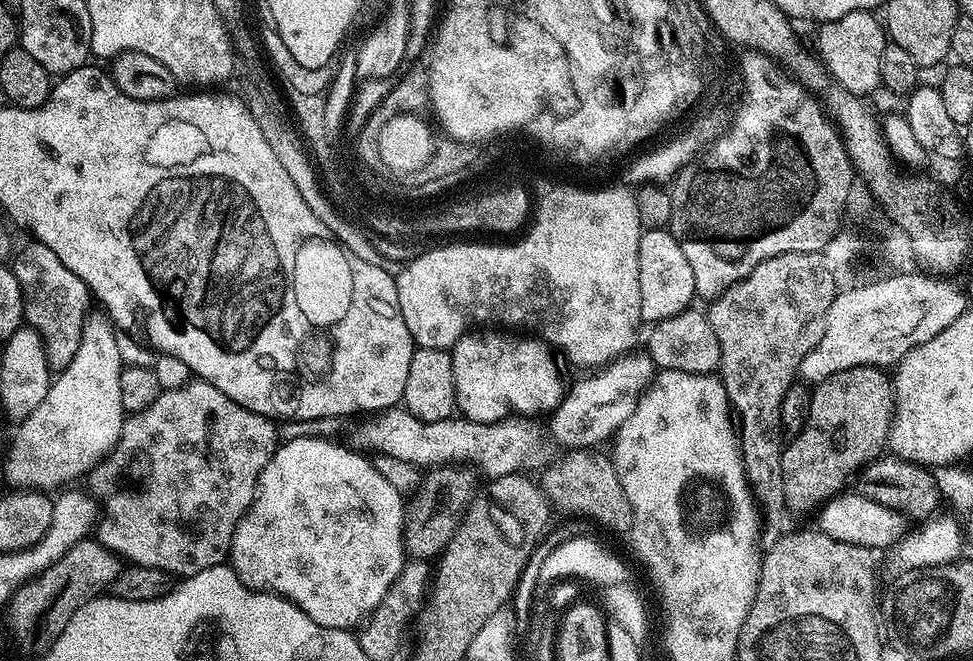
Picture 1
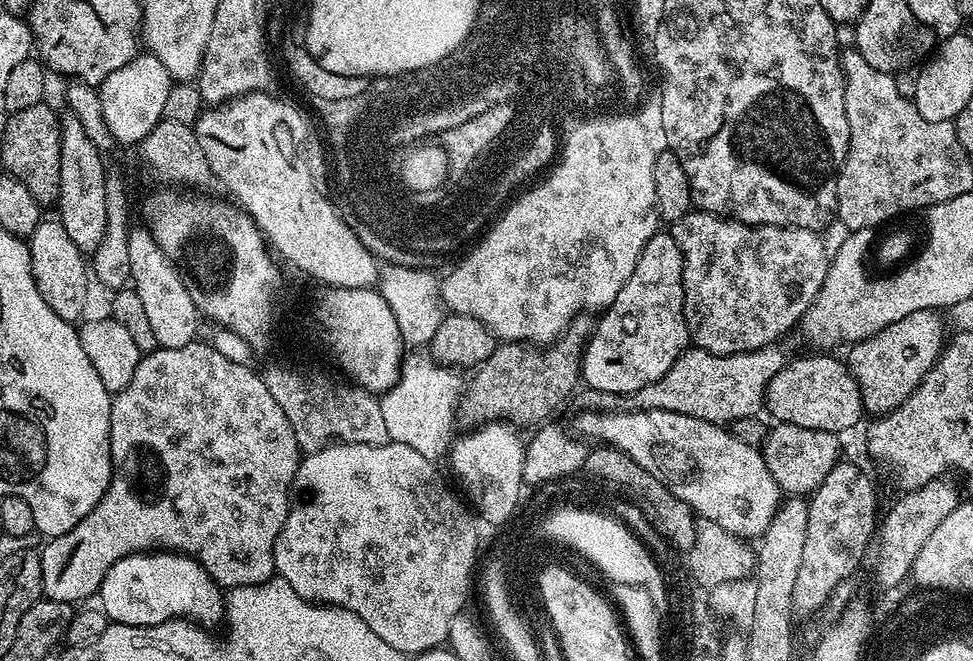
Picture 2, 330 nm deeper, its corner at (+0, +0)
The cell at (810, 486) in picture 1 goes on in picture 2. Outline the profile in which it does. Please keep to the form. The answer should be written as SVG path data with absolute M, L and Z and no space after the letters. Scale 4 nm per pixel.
M937 309L914 310L906 318L898 318L890 326L878 330L865 340L857 340L847 349L846 363L858 382L862 394L865 413L883 414L902 406L910 394L926 378L926 374L936 365L946 343L944 320Z

